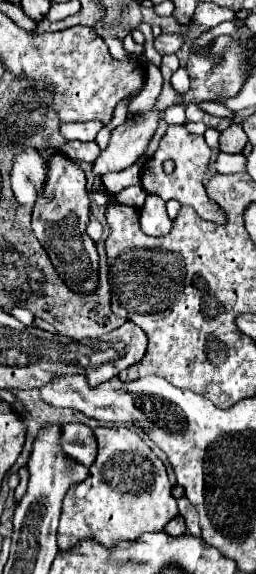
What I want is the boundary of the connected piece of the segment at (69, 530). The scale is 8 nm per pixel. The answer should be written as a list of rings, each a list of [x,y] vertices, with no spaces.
[[[99,426],[95,430],[99,452],[89,476],[75,484],[65,500],[59,522],[57,544],[69,550],[85,538],[95,538],[105,546],[119,540],[135,540],[145,532],[159,532],[177,516],[177,500],[171,496],[171,484],[163,462],[139,438],[137,432],[125,426]]]

